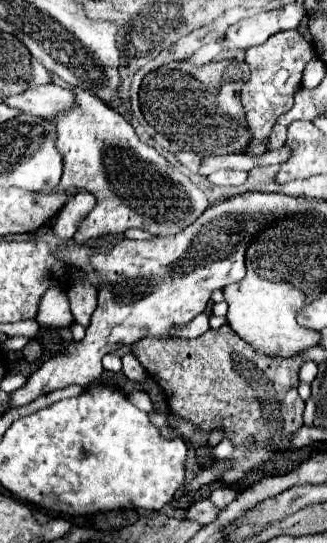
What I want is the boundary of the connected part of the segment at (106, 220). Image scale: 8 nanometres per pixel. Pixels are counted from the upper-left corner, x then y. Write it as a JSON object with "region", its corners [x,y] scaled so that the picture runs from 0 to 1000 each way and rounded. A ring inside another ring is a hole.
{"region":[[[229,162],[229,173],[235,195],[156,225],[174,232],[174,273],[199,295],[180,350],[260,350],[297,368],[226,431],[235,448],[327,431],[379,431],[394,420],[523,435],[584,416],[621,387],[639,383],[627,357],[474,273],[437,265],[370,210],[339,203],[303,180],[284,180],[266,166]],[[394,343],[407,343],[407,357],[394,357]]]}

